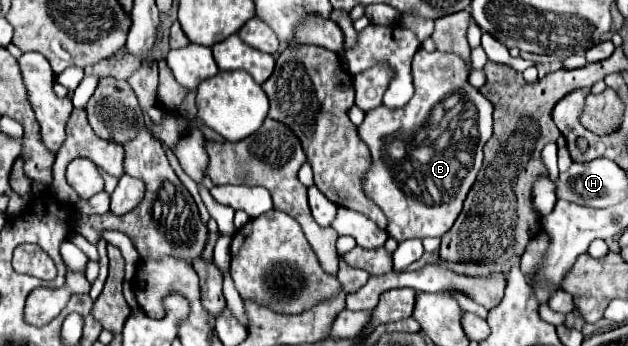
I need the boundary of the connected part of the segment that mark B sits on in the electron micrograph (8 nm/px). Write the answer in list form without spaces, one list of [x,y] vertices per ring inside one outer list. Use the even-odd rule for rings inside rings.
[[[419,48],[413,56],[415,96],[403,108],[389,110],[381,106],[367,112],[365,120],[357,128],[359,138],[371,152],[371,166],[363,176],[363,192],[383,210],[387,216],[385,230],[397,242],[443,236],[457,220],[463,200],[481,168],[483,146],[491,136],[493,108],[491,102],[467,82],[467,68],[467,62],[453,52],[427,52]]]

